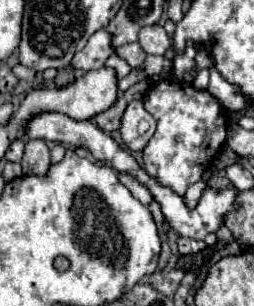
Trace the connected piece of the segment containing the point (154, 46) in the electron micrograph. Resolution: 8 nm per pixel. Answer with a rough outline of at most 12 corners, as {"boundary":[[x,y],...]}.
{"boundary":[[161,25],[141,29],[145,53],[165,55],[171,39]]}

